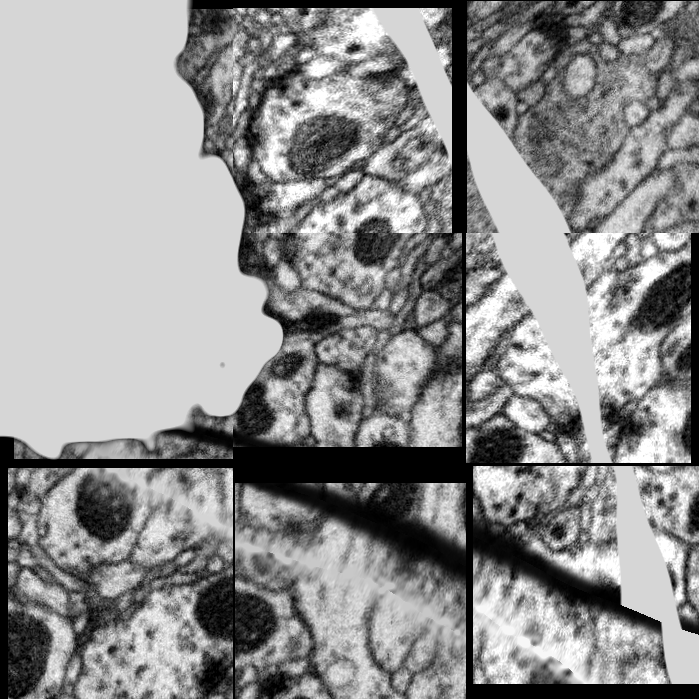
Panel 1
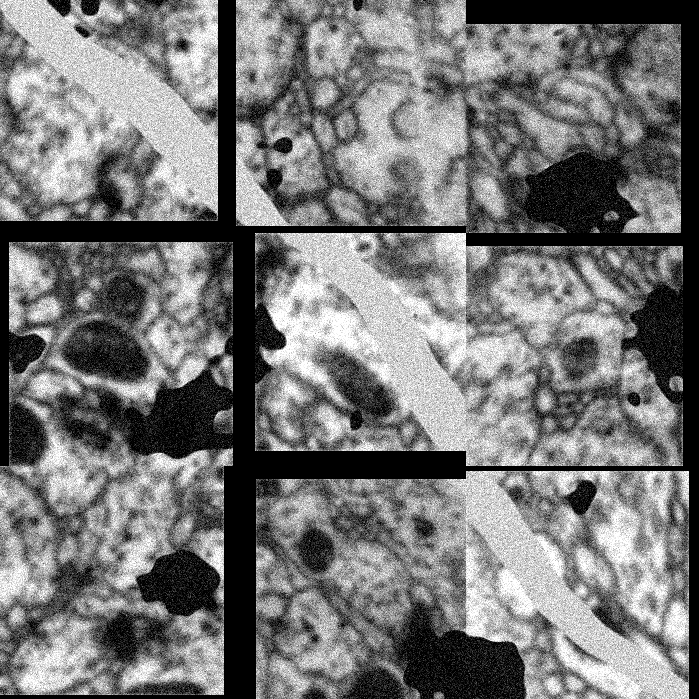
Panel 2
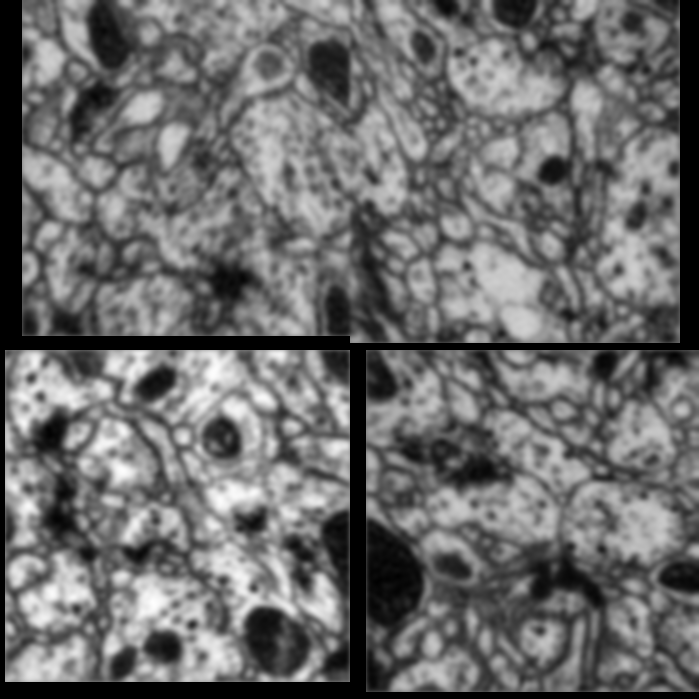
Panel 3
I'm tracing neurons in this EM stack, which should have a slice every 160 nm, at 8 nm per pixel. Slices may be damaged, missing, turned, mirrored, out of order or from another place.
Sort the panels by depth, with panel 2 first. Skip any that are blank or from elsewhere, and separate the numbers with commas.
2, 3, 1

